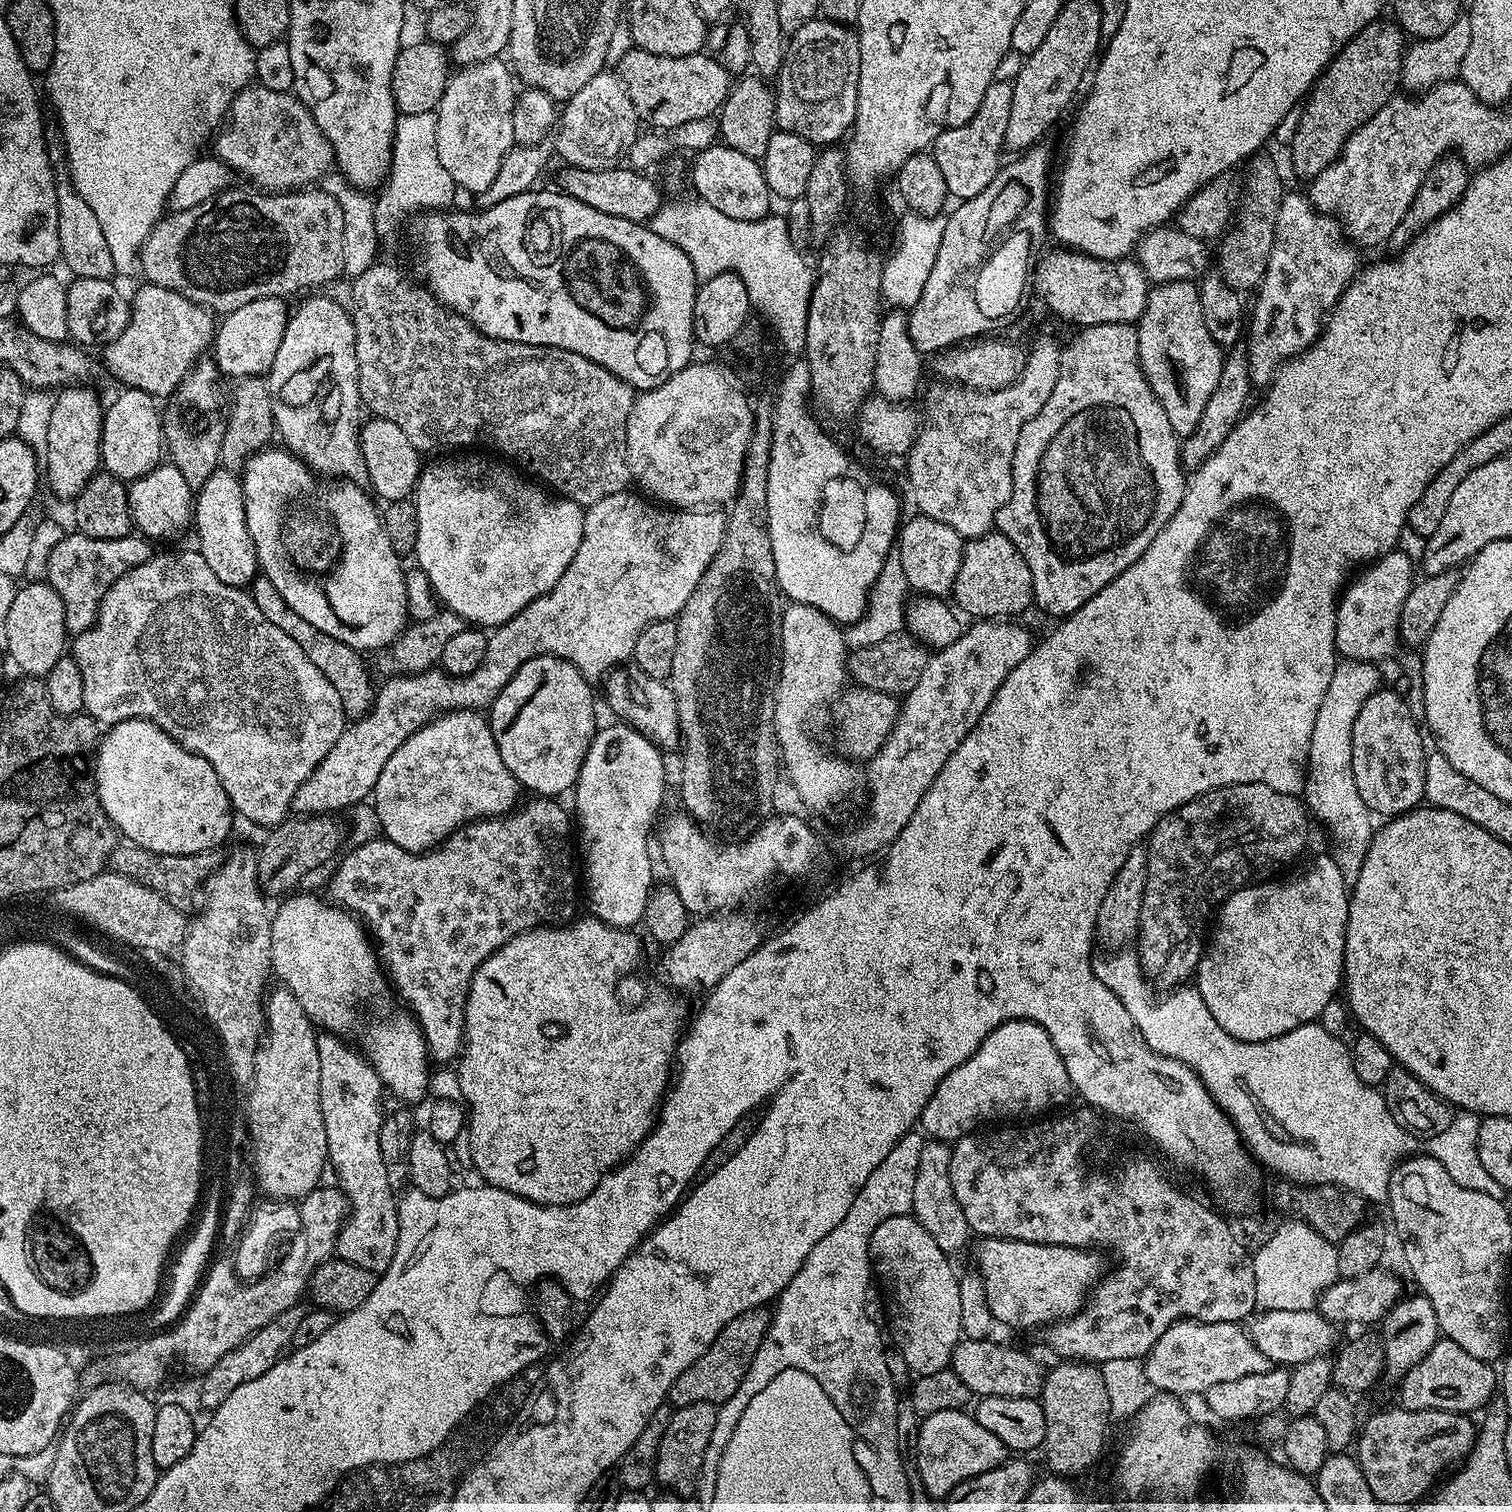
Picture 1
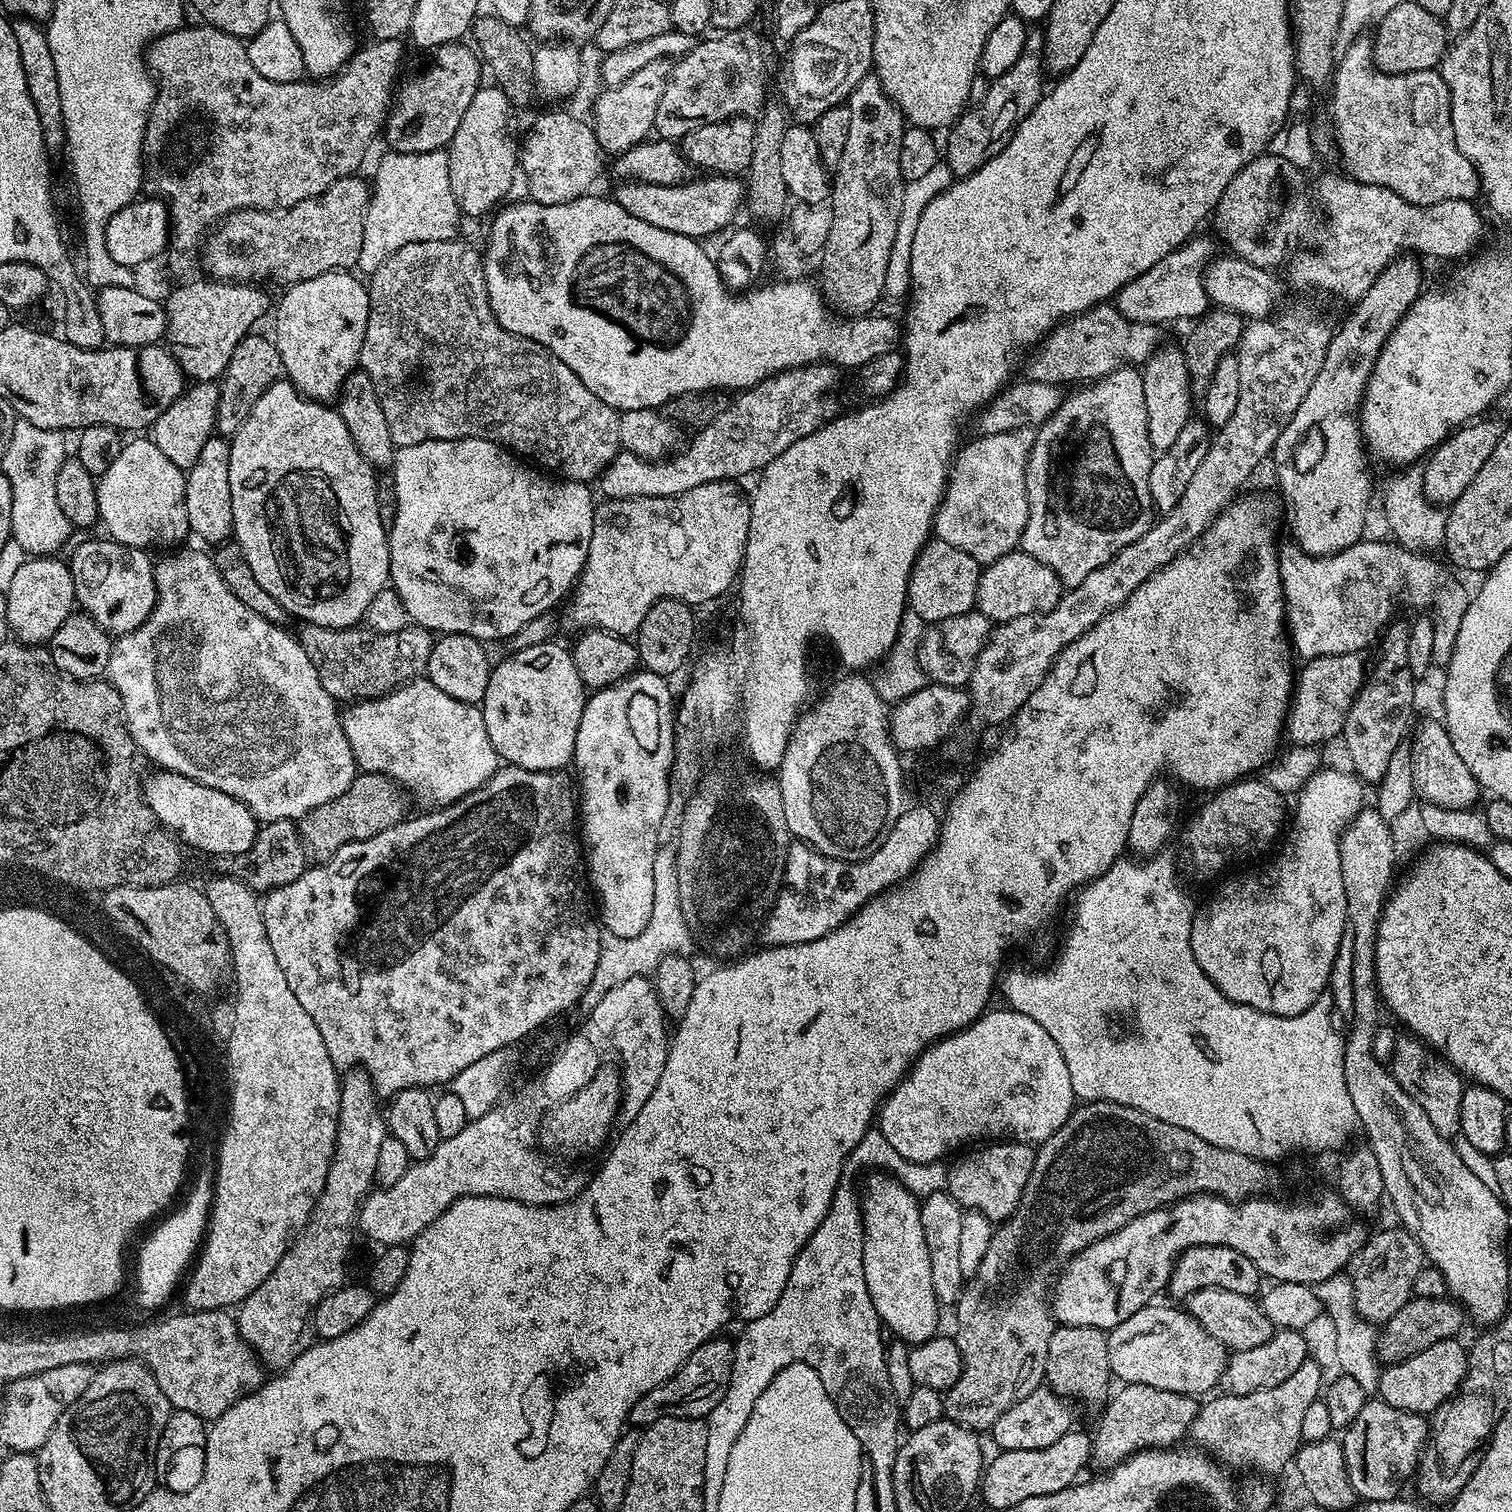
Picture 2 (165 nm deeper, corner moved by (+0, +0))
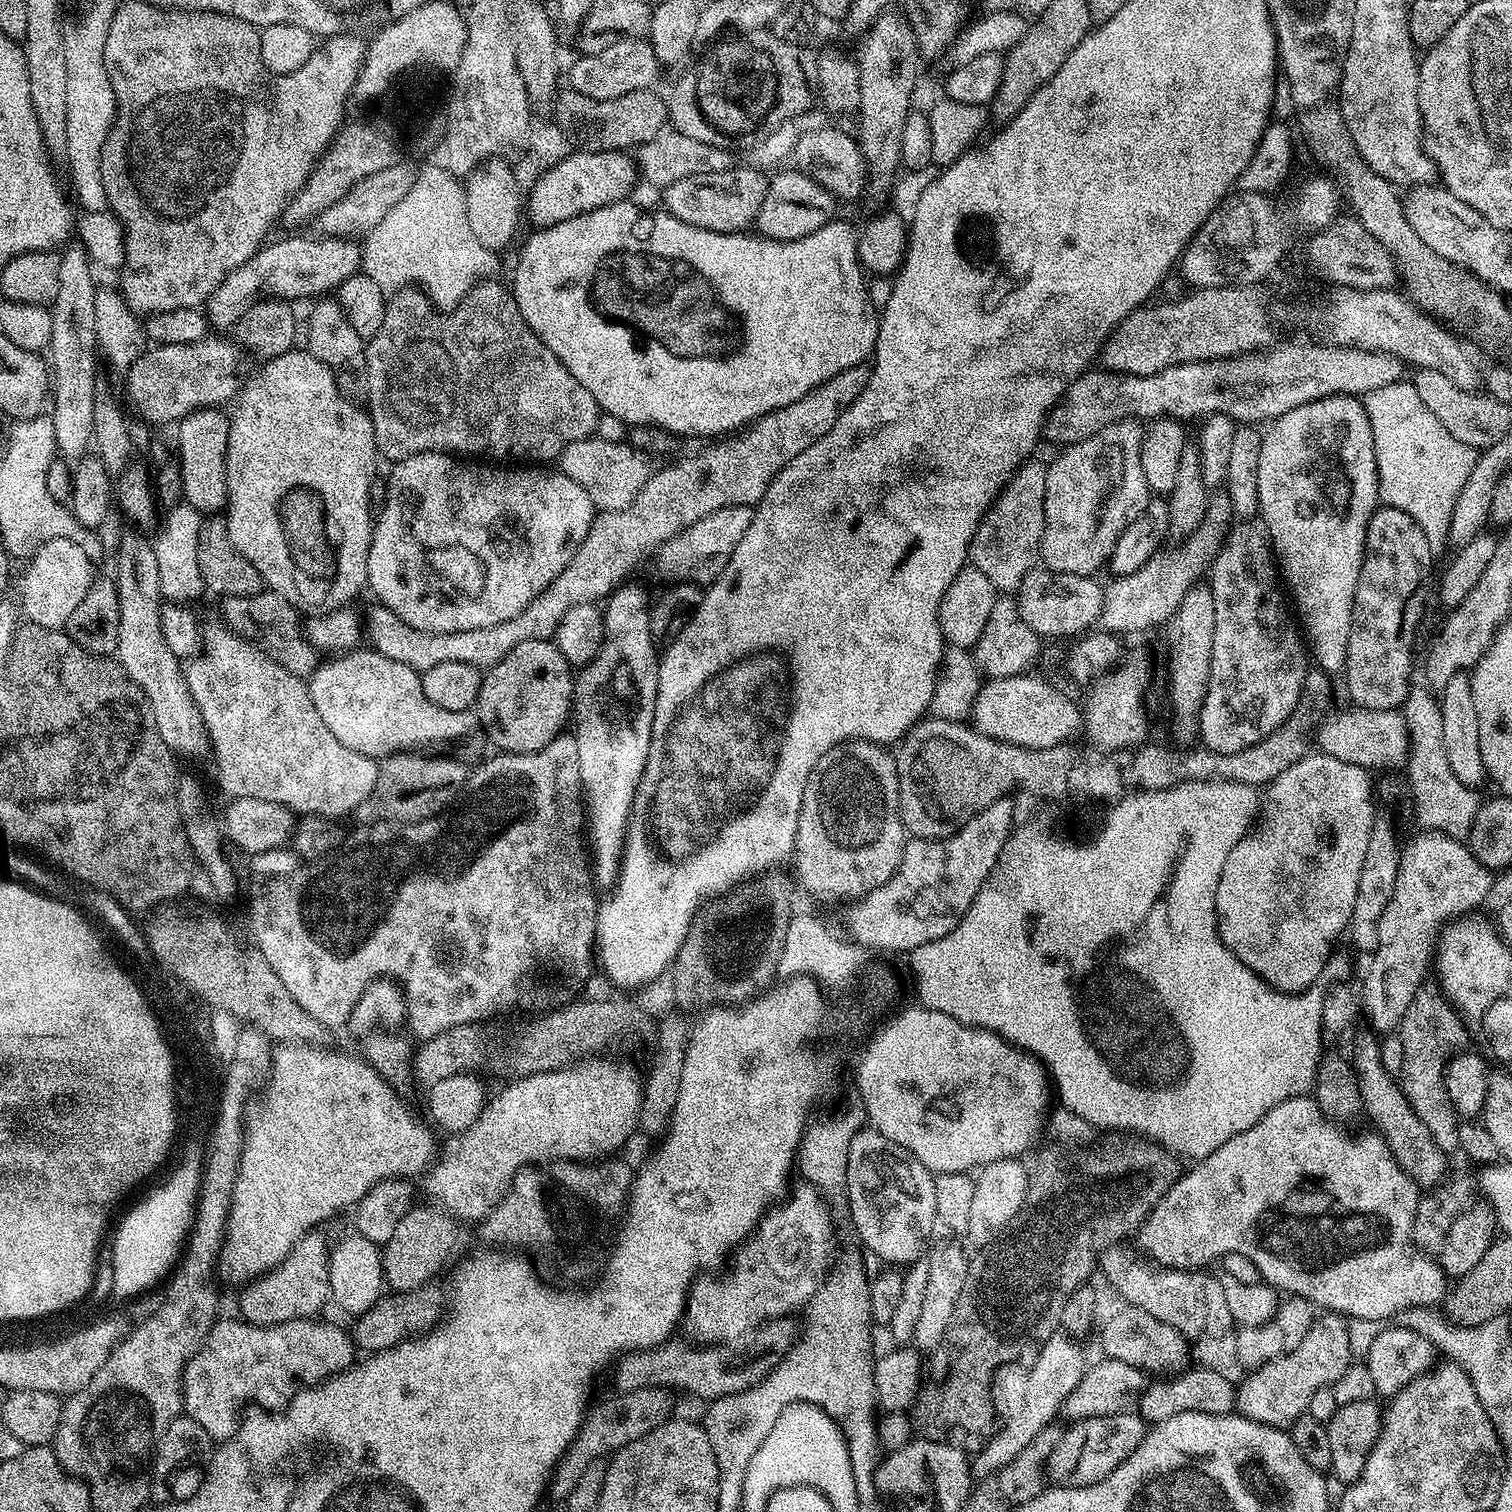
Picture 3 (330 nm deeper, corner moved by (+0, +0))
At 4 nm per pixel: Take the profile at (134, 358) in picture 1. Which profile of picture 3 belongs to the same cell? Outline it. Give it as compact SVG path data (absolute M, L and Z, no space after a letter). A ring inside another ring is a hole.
M288 234L285 240L265 243L214 290L206 305L208 322L213 329L235 329L242 314L259 300L297 302L327 297L361 271L362 248L355 239L321 235L320 240L315 240L312 236L296 235L300 234Z

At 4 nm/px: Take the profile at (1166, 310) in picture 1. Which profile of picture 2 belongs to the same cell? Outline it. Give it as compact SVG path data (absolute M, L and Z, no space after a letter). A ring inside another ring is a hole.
M1161 347L1142 365L1142 394L1146 394L1148 437L1153 449L1157 453L1162 453L1170 446L1174 446L1178 434L1182 434L1182 426L1186 426L1194 416L1192 379L1188 373L1184 353L1179 347Z

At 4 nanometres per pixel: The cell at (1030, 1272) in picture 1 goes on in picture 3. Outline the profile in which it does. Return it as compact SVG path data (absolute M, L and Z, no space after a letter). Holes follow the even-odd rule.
M1311 1095L1291 1096L1278 1102L1278 1106L1274 1106L1265 1116L1261 1116L1258 1122L1254 1122L1250 1130L1234 1134L1234 1138L1222 1142L1222 1146L1218 1146L1214 1154L1210 1154L1205 1160L1195 1161L1191 1165L1192 1169L1189 1172L1187 1169L1180 1179L1174 1182L1174 1186L1166 1190L1166 1194L1152 1207L1151 1214L1144 1219L1144 1223L1138 1229L1139 1251L1155 1261L1159 1267L1185 1270L1204 1270L1209 1267L1207 1264L1211 1260L1219 1261L1226 1254L1243 1254L1245 1258L1250 1258L1250 1262L1254 1262L1254 1266L1258 1266L1261 1281L1275 1288L1277 1293L1301 1296L1325 1313L1339 1314L1352 1320L1382 1322L1386 1320L1386 1316L1399 1317L1401 1312L1414 1306L1439 1305L1449 1291L1449 1277L1444 1275L1444 1271L1433 1257L1432 1260L1428 1257L1431 1255L1427 1251L1417 1248L1412 1241L1414 1214L1418 1210L1418 1202L1422 1195L1420 1185L1408 1177L1402 1166L1398 1166L1390 1146L1380 1137L1379 1132L1369 1130L1365 1136L1347 1136L1344 1132L1347 1131L1341 1125L1334 1124L1324 1117Z

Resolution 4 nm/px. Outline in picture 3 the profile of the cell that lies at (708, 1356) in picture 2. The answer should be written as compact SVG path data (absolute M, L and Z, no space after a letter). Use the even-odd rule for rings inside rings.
M639 1388L633 1392L620 1392L609 1400L604 1400L596 1409L585 1415L580 1424L580 1432L568 1448L563 1458L556 1463L552 1479L548 1481L547 1499L567 1501L568 1495L578 1486L578 1478L586 1474L592 1464L599 1464L605 1458L611 1457L618 1450L630 1446L642 1434L650 1434L667 1420L673 1419L672 1396L673 1393L666 1388Z

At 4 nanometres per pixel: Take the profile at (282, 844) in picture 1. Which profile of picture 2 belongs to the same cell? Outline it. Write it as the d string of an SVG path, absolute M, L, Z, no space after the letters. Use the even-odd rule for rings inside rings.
M360 772L350 782L346 794L310 810L298 822L300 839L308 850L313 861L329 860L342 846L350 842L362 842L366 838L374 838L374 834L382 834L382 830L390 830L390 826L399 824L405 819L405 793L396 781L389 776L377 772Z

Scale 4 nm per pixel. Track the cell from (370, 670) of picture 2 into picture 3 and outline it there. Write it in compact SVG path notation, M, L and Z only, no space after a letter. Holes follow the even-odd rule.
M265 590L249 596L225 596L223 623L249 642L255 642L267 656L301 678L311 677L318 667L318 649L304 637L298 609L278 593Z

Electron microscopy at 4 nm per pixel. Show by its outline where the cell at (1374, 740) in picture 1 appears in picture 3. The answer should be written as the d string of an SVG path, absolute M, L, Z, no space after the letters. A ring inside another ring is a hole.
M1377 507L1366 526L1362 570L1354 594L1350 642L1342 679L1353 705L1366 710L1399 709L1404 703L1412 677L1412 647L1428 600L1434 553L1422 526L1406 510Z

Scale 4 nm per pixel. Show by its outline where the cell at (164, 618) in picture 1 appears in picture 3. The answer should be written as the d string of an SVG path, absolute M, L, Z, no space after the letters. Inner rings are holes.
M217 622L213 628L205 627L202 632L202 654L191 657L183 669L184 676L188 680L190 694L201 712L202 722L208 732L208 741L211 744L210 756L216 759L216 780L220 783L222 791L228 798L262 798L262 802L278 802L286 806L293 814L306 816L327 816L329 818L344 818L344 815L355 813L356 808L374 790L374 786L380 777L379 763L373 757L366 754L358 754L358 750L350 750L350 746L342 746L334 734L330 734L326 722L322 722L318 710L314 710L314 702L310 698L310 690L307 683L301 677L295 676L286 666L282 666L277 660L270 659L267 654L255 643L249 642L238 633L223 623Z

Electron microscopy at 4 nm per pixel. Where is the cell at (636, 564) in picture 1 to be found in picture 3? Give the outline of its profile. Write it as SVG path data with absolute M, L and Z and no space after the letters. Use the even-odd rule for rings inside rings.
M730 506L722 510L714 510L714 514L706 514L694 526L682 530L674 538L670 538L655 553L656 568L664 576L673 576L676 582L687 582L707 586L718 579L722 570L726 570L726 562L734 554L738 542L742 542L742 534L750 530L753 509L749 506Z

